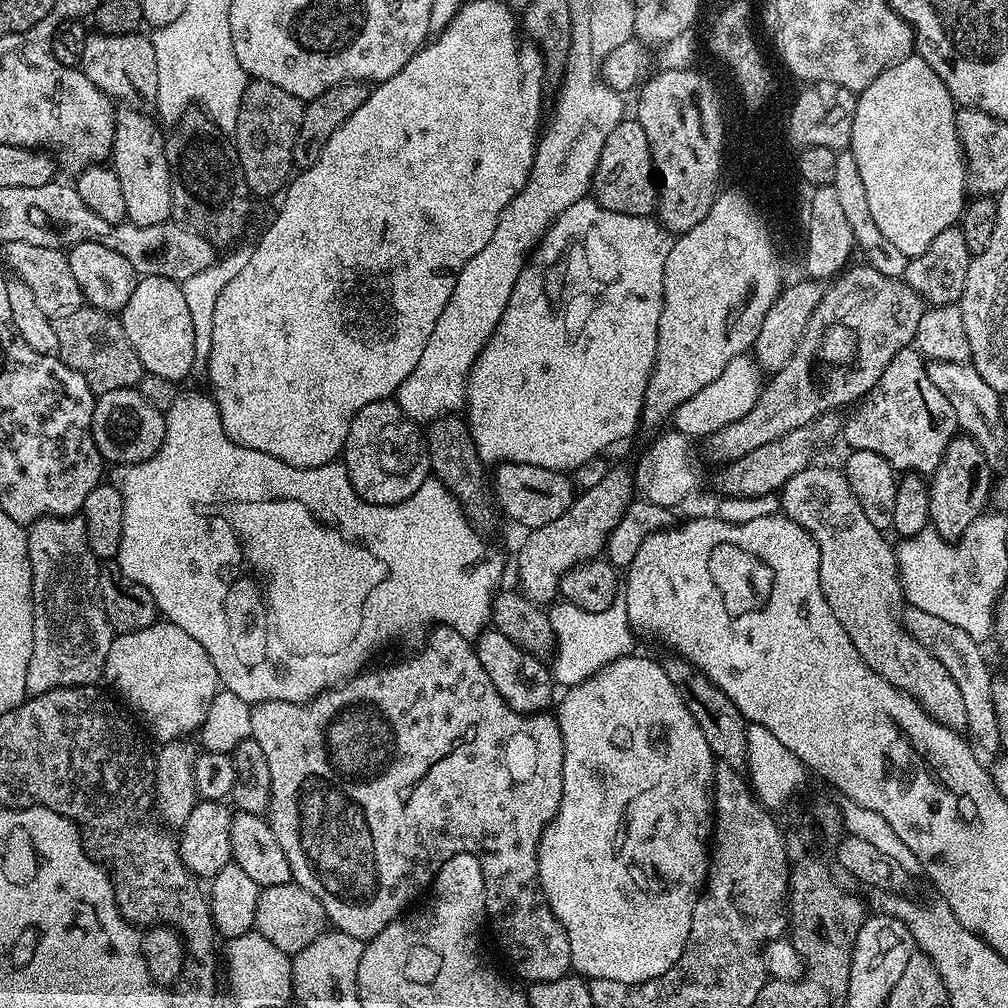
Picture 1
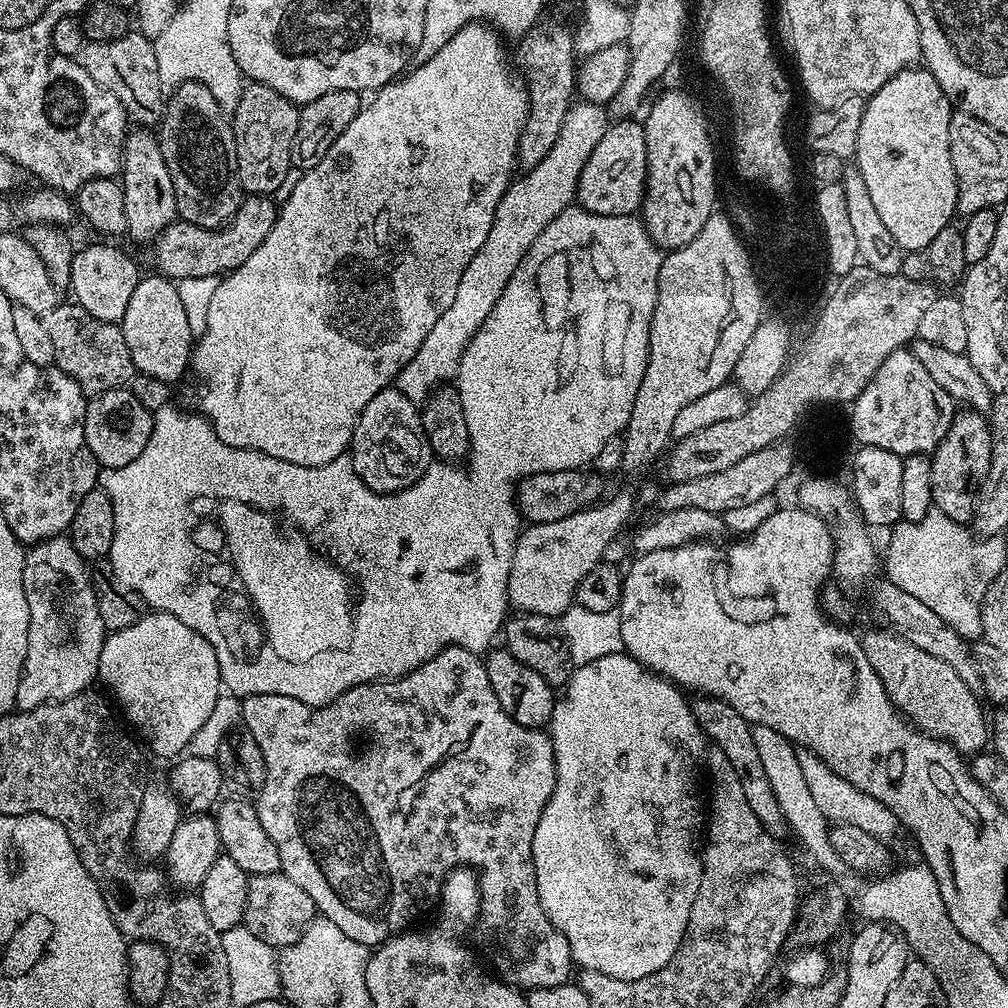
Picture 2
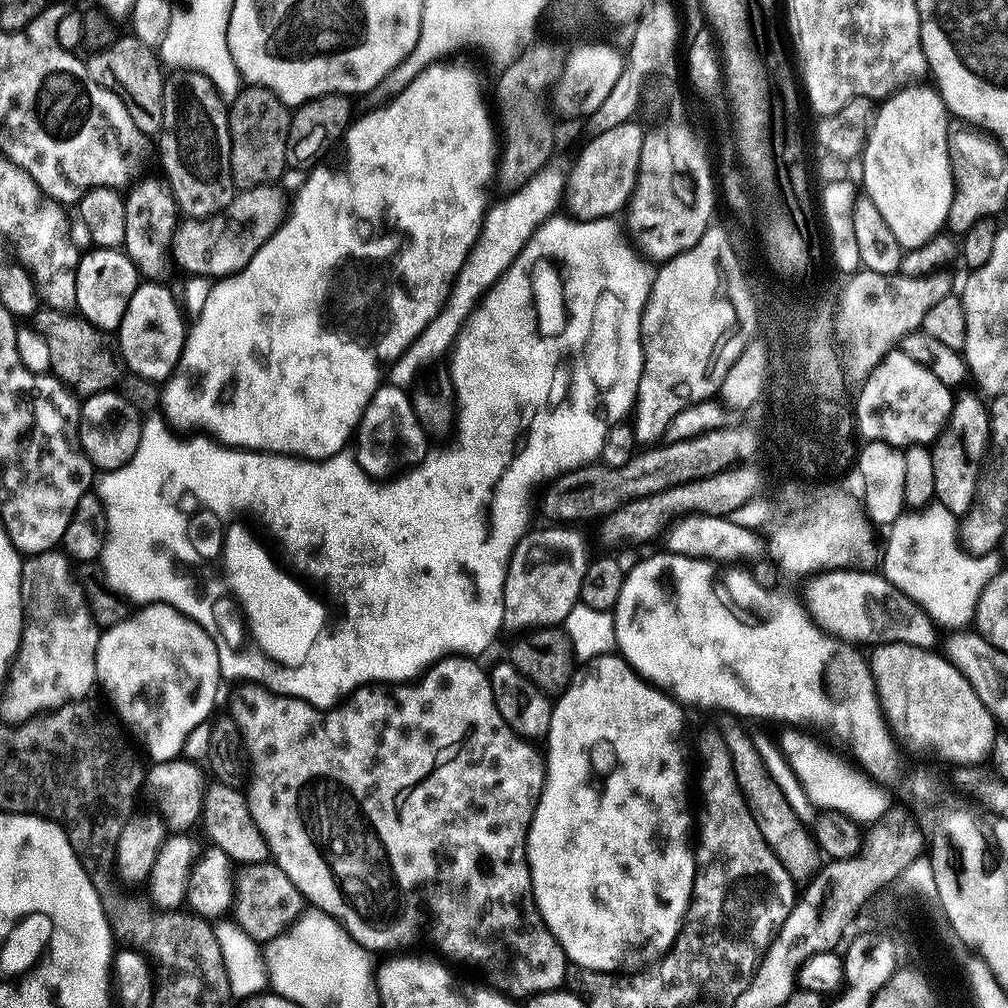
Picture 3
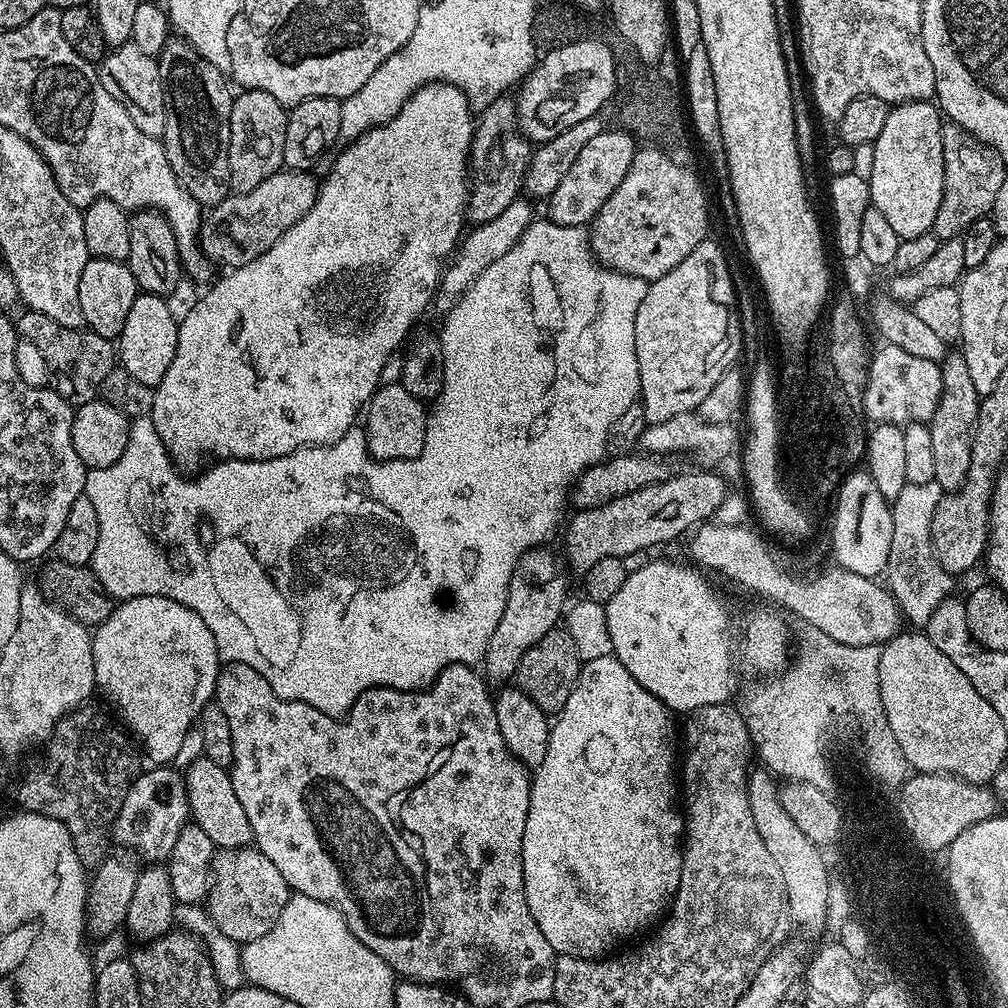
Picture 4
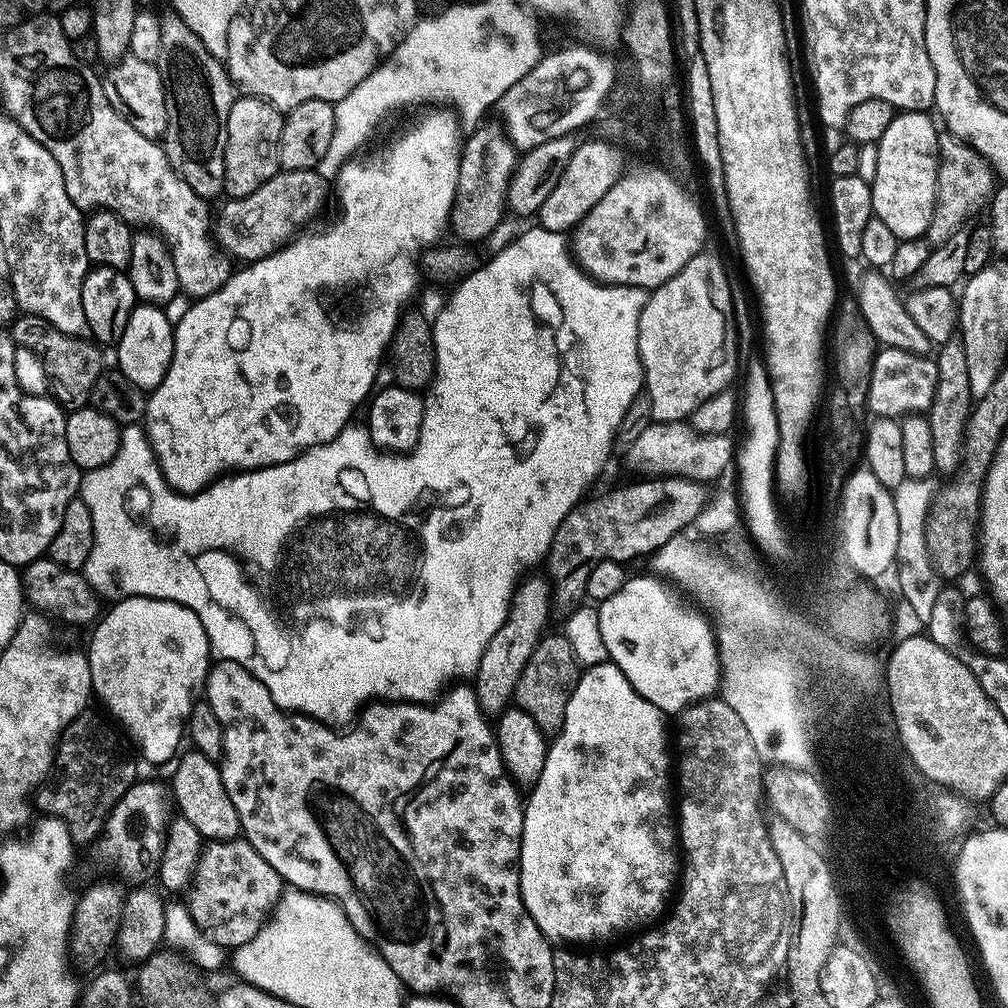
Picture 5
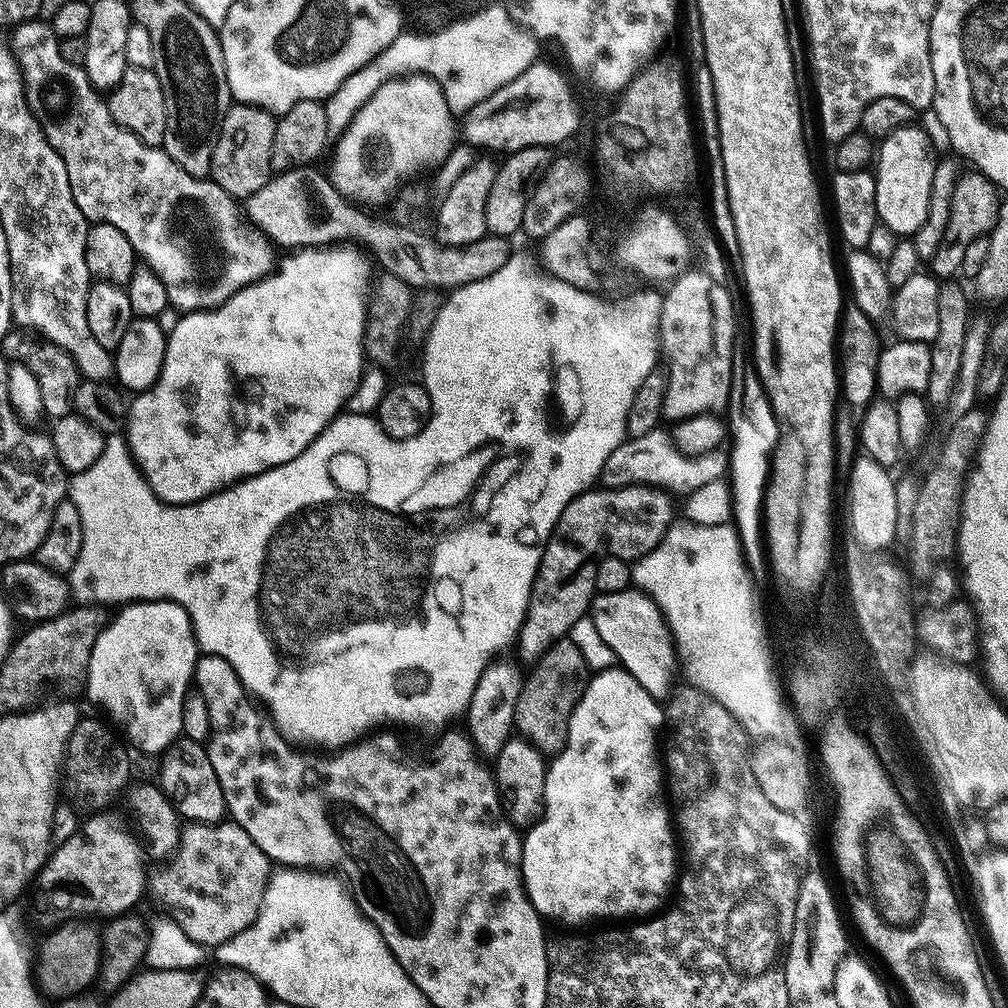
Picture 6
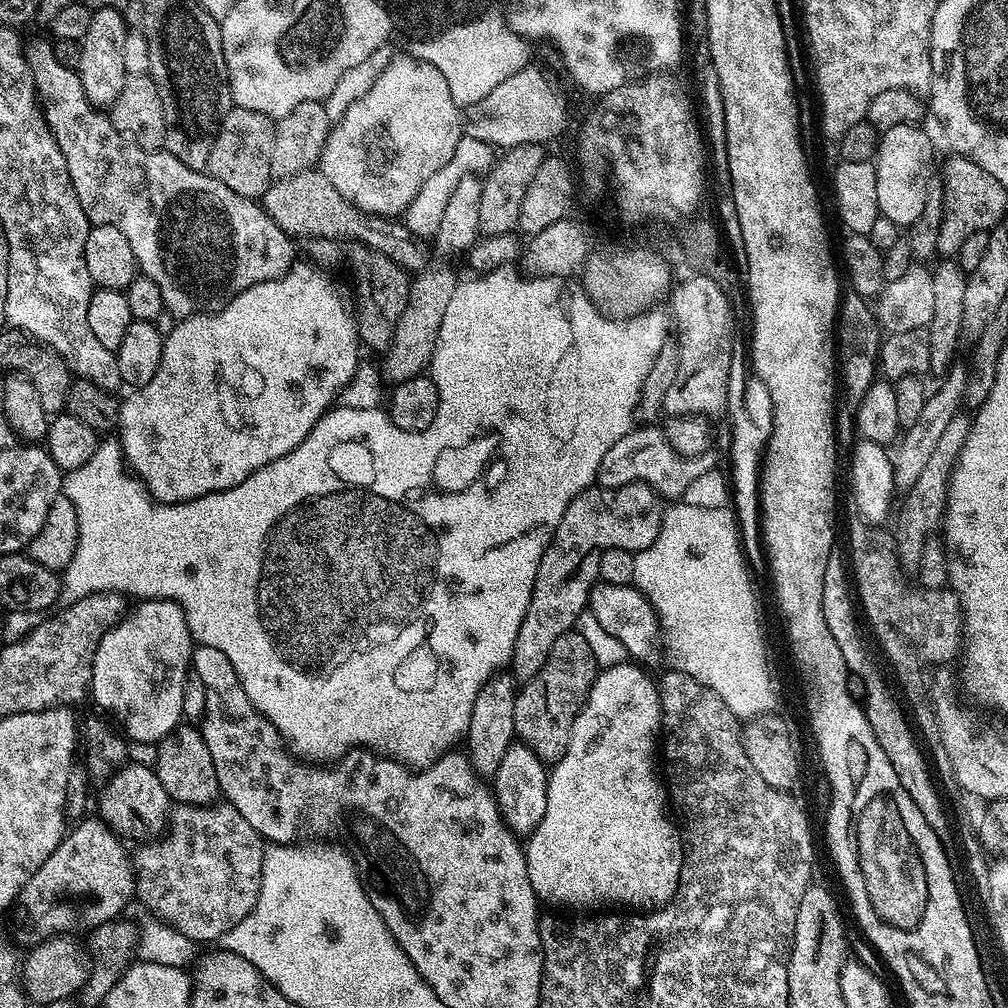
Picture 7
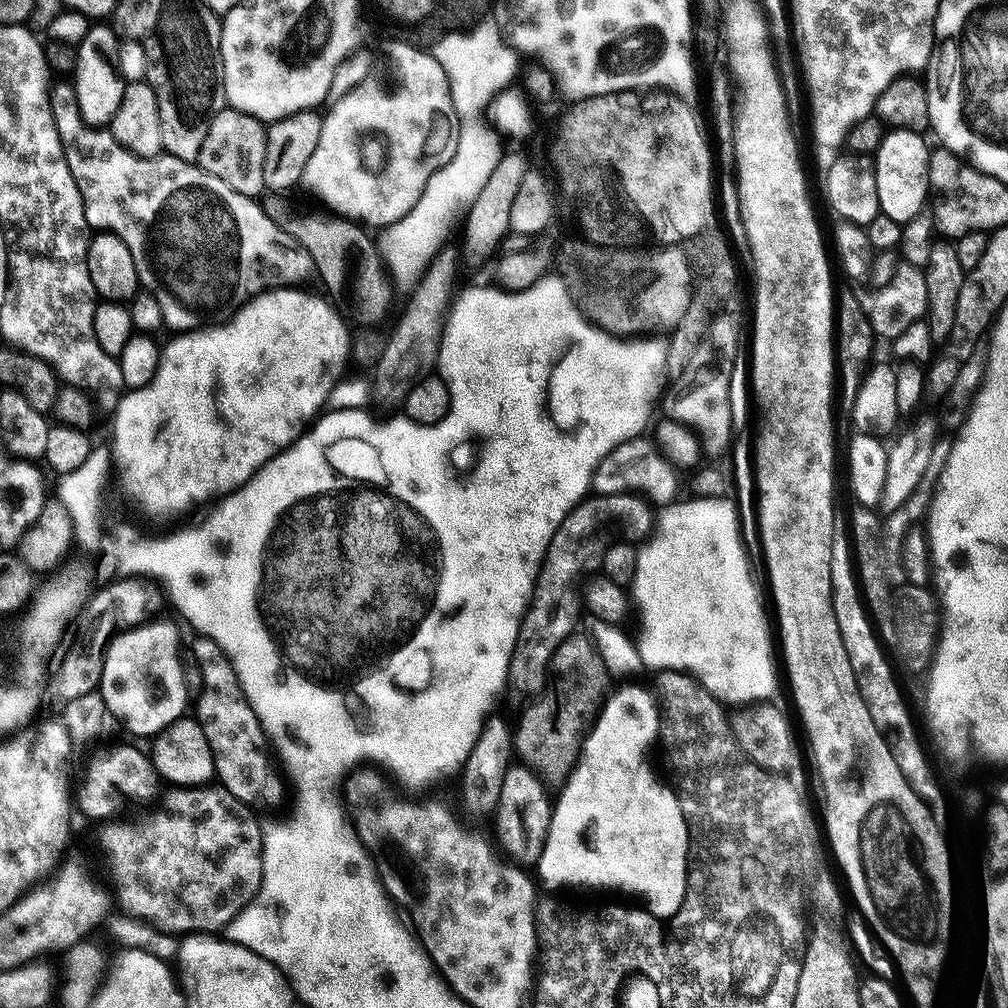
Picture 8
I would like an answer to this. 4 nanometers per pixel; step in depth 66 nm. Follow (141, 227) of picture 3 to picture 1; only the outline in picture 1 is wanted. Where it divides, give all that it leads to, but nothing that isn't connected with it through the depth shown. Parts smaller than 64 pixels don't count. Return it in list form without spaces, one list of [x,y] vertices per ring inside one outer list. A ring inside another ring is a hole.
[[[127,106],[117,111],[110,157],[110,166],[118,174],[126,197],[128,220],[138,226],[163,224],[172,216],[172,172],[166,158],[166,136],[163,131],[160,133],[161,125],[148,115],[147,111]]]

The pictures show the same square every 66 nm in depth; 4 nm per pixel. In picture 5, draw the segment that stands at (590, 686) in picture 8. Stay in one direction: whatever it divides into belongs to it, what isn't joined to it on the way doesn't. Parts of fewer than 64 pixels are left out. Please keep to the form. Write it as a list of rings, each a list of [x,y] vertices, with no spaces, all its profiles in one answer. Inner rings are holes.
[[[545,635],[538,643],[534,654],[530,654],[530,662],[522,670],[522,678],[518,678],[518,686],[514,697],[515,707],[526,710],[530,718],[545,734],[559,732],[566,718],[566,702],[568,694],[580,681],[582,665],[576,659],[574,650],[570,646],[567,635]]]

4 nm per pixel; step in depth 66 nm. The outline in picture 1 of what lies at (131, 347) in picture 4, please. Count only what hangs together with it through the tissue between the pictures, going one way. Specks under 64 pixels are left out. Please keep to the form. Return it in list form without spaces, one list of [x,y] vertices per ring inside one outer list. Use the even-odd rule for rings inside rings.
[[[157,276],[137,279],[134,294],[130,294],[130,302],[126,302],[122,313],[126,338],[130,338],[130,346],[134,346],[134,354],[138,354],[145,372],[177,382],[183,382],[195,369],[193,319],[190,318],[189,307],[186,306],[185,295],[180,287],[177,281]]]

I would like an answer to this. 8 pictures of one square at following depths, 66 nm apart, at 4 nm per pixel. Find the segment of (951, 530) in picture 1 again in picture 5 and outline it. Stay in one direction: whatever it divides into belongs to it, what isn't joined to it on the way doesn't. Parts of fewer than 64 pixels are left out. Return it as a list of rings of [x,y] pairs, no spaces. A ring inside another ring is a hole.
[[[959,338],[947,340],[939,345],[934,359],[938,370],[938,382],[932,404],[926,413],[930,422],[930,434],[934,441],[934,462],[939,471],[950,474],[960,464],[960,453],[964,446],[964,427],[972,410],[974,397],[970,394],[970,378],[966,371],[966,350]]]

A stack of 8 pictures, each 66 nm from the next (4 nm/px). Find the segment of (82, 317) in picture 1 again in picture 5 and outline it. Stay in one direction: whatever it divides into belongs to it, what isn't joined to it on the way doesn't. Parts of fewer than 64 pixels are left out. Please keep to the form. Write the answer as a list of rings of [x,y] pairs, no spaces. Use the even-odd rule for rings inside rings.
[[[31,317],[32,328],[27,324],[27,319],[15,321],[15,335],[21,336],[21,341],[26,342],[27,347],[36,353],[36,357],[42,362],[46,374],[50,377],[50,392],[57,404],[65,413],[73,412],[85,407],[89,403],[88,398],[92,394],[92,387],[97,387],[102,373],[105,371],[104,356],[99,347],[91,339],[78,336],[67,336],[56,328],[50,327],[42,318]]]

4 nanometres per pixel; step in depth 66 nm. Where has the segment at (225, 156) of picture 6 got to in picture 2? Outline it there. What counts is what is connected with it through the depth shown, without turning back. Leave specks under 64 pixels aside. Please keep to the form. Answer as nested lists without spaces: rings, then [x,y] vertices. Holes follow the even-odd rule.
[[[249,83],[238,98],[238,106],[230,113],[230,123],[234,134],[234,150],[236,151],[236,177],[240,179],[240,187],[248,194],[273,194],[284,184],[292,167],[292,143],[296,140],[300,108],[287,100],[278,90],[270,90],[265,84]]]

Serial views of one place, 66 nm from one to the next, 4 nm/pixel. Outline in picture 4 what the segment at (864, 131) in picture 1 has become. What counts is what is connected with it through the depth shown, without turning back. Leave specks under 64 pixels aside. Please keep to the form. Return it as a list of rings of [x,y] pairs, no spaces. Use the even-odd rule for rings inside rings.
[[[909,100],[906,104],[895,105],[889,111],[886,118],[886,126],[882,126],[882,134],[878,134],[878,138],[871,145],[872,151],[872,173],[867,173],[868,189],[872,191],[871,207],[877,208],[882,214],[886,214],[890,226],[894,226],[894,230],[901,238],[914,238],[923,232],[931,232],[932,223],[938,214],[938,206],[942,202],[942,190],[944,189],[944,163],[942,162],[942,116],[938,111],[935,103],[927,100]]]

